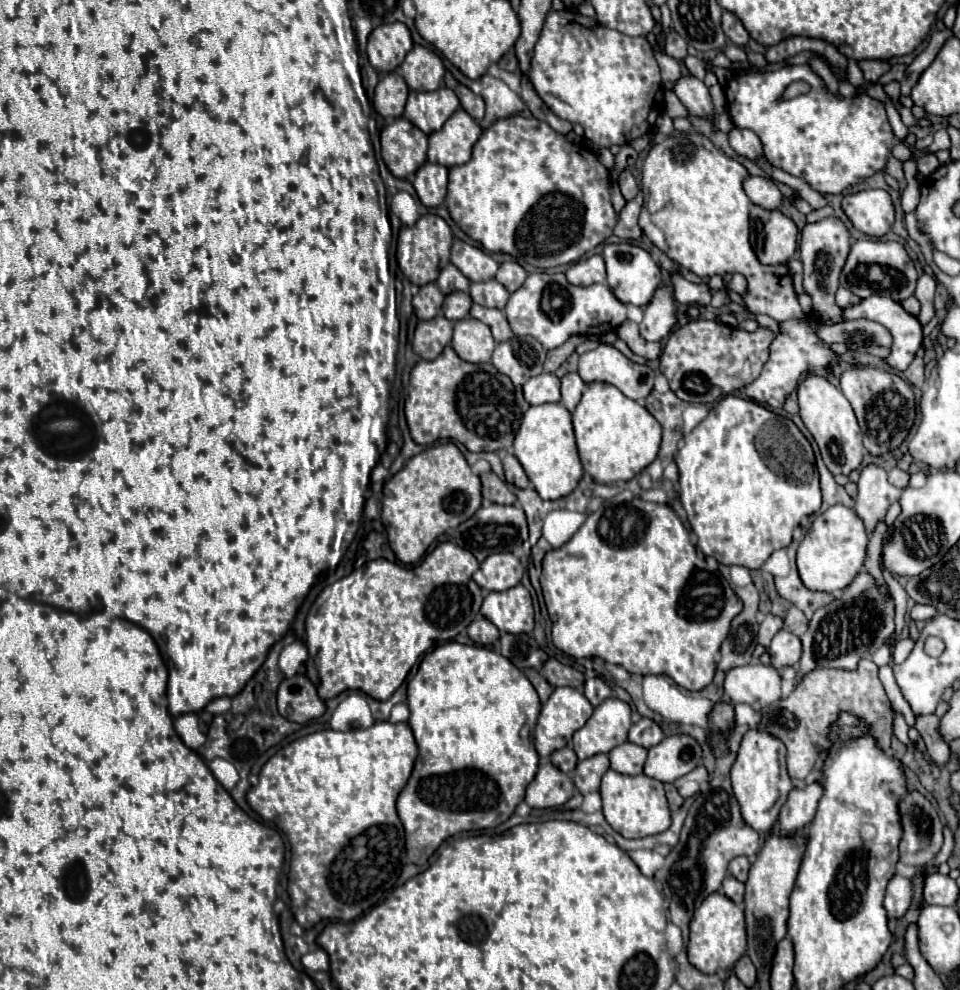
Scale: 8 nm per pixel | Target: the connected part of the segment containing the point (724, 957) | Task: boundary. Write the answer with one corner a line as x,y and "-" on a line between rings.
720,892
710,894
694,912
694,918
690,922
688,962
704,974
714,974
718,968
732,970
732,966
744,954
744,950
746,950
746,924
742,908

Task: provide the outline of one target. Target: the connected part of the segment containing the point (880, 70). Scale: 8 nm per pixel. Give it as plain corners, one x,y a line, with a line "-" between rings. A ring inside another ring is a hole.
864,60
864,62
860,62
860,68
862,68
862,72
864,72
866,82
874,84
874,82
878,82
878,78
880,78
884,72
890,70
890,64
888,64
888,62
878,62
878,60

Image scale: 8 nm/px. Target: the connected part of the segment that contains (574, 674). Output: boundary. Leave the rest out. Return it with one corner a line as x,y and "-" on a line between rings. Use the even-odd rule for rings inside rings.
550,658
550,660
542,666
540,674
542,674
542,676
548,680
548,684
554,686
554,688
558,688
558,686
572,686
572,688
578,688
578,690
584,688
584,676
582,676
578,670
574,670
574,668
570,668
570,666
564,666
564,664
560,664
558,660
554,660
554,658

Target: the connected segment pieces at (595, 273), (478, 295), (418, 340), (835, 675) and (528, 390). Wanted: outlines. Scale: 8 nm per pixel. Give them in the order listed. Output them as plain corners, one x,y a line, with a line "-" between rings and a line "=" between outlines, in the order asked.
592,254
566,270
566,278
574,286
592,286
606,280
604,260
598,254
=
496,280
470,284
470,296
476,304
486,306
486,308
498,308
498,310
504,310
504,306
510,298
508,290
=
438,314
432,320
420,322
414,332
412,348
424,360
434,360
452,340
452,322
=
862,660
854,672
844,670
812,670
806,674
800,684
774,706
768,706
760,712
758,726
764,732
780,738
788,748
788,774
790,778
806,778
818,760
822,750
828,750
834,736
834,726
842,712
848,712
858,718
860,728
866,728
868,734
876,740
880,750
890,748
892,740
892,720
894,710
890,700
878,680
878,666
872,660
=
540,374
524,384
524,398
528,404
560,402
560,380
556,374

